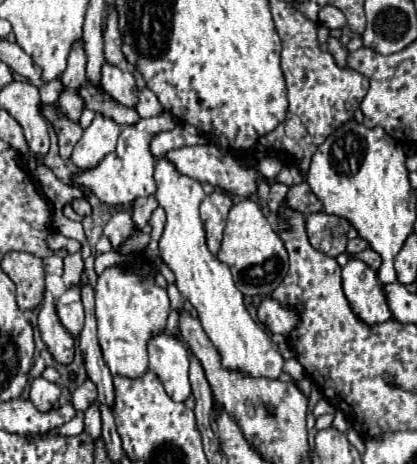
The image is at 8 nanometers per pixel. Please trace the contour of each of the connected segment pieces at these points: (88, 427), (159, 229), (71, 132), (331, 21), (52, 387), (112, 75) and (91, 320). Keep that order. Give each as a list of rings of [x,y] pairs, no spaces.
[[[91,404],[83,416],[85,416],[85,432],[89,432],[93,438],[101,438],[99,406],[97,404]]]
[[[157,208],[157,210],[151,214],[149,224],[153,226],[153,232],[151,232],[151,244],[157,244],[157,240],[159,240],[161,234],[163,234],[163,228],[165,228],[165,210],[163,210],[163,208]]]
[[[41,104],[41,114],[55,128],[61,158],[71,158],[73,148],[75,148],[75,144],[79,142],[79,138],[83,134],[83,128],[79,126],[79,122],[69,120],[61,112],[61,108],[59,106],[53,106],[53,104]]]
[[[323,6],[321,12],[319,12],[319,24],[325,26],[327,30],[339,30],[347,24],[343,12],[335,6]]]
[[[39,376],[31,382],[31,396],[29,398],[37,410],[49,412],[57,404],[59,396],[61,396],[61,388],[57,384],[45,380],[43,376]]]
[[[109,62],[101,66],[101,88],[105,88],[105,92],[109,92],[109,96],[115,100],[121,100],[121,104],[137,104],[135,78],[131,72],[121,70],[119,66],[113,66]]]
[[[83,278],[81,298],[83,298],[83,308],[85,308],[85,328],[81,330],[81,336],[79,336],[79,348],[83,354],[85,370],[87,370],[87,376],[91,378],[91,382],[97,386],[99,402],[113,406],[113,398],[115,398],[113,376],[103,360],[103,352],[97,342],[97,326],[95,326],[95,312],[93,312],[95,292],[87,284],[87,278]]]

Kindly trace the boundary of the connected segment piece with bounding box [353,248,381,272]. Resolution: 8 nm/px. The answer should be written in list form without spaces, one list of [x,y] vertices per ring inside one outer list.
[[[363,250],[363,252],[359,252],[359,254],[355,254],[353,258],[357,258],[357,260],[361,260],[361,262],[365,262],[371,270],[379,270],[379,266],[381,266],[381,258],[377,256],[377,252],[373,252],[373,250]]]

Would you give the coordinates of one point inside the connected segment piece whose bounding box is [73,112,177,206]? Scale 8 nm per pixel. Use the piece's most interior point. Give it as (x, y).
(121, 177)

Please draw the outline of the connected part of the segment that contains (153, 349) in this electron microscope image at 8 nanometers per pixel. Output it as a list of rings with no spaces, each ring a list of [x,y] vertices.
[[[159,332],[151,336],[149,344],[149,370],[159,376],[167,394],[177,400],[185,402],[191,394],[189,384],[189,350],[185,344],[167,332]]]

